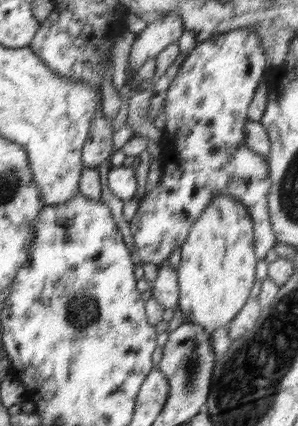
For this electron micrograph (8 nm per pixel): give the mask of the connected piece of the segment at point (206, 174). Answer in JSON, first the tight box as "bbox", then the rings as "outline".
{"bbox":[129,29,278,265],"outline":[[[234,29],[230,32],[224,33],[223,37],[214,37],[208,39],[206,42],[197,43],[194,49],[185,57],[183,63],[179,66],[177,75],[172,79],[171,85],[168,87],[166,93],[166,102],[165,102],[165,115],[166,115],[166,124],[163,131],[160,134],[160,144],[161,144],[161,153],[159,155],[159,160],[162,163],[162,177],[157,184],[155,189],[151,189],[145,193],[145,196],[139,200],[138,209],[134,217],[129,222],[130,230],[134,239],[134,249],[139,255],[139,259],[143,263],[153,263],[153,265],[162,265],[164,261],[167,261],[171,251],[175,251],[176,247],[181,247],[183,242],[188,236],[189,230],[193,225],[193,222],[196,219],[199,219],[199,216],[203,213],[204,209],[207,209],[207,206],[216,198],[218,195],[227,195],[229,197],[234,197],[238,199],[249,212],[251,216],[251,221],[253,222],[253,231],[254,231],[254,254],[257,259],[264,259],[268,251],[273,249],[273,246],[278,242],[275,237],[275,232],[272,228],[272,223],[270,220],[270,215],[268,212],[268,195],[270,192],[271,182],[268,179],[268,163],[261,157],[258,153],[251,151],[245,143],[245,131],[243,131],[243,126],[248,120],[248,107],[259,87],[260,81],[264,78],[264,72],[268,71],[267,66],[267,56],[262,48],[262,41],[260,40],[259,35],[251,35],[249,29]]]}

